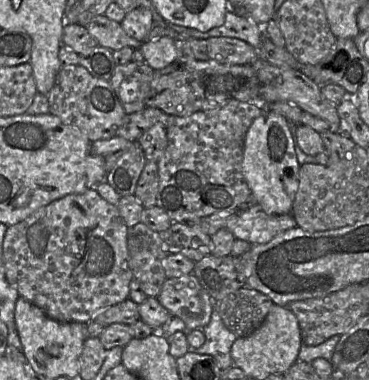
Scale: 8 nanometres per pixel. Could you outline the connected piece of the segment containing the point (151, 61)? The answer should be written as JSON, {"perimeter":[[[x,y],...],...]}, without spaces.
{"perimeter":[[[160,37],[158,39],[142,42],[138,48],[144,61],[153,69],[161,69],[176,60],[179,54],[179,44],[187,38]]]}

